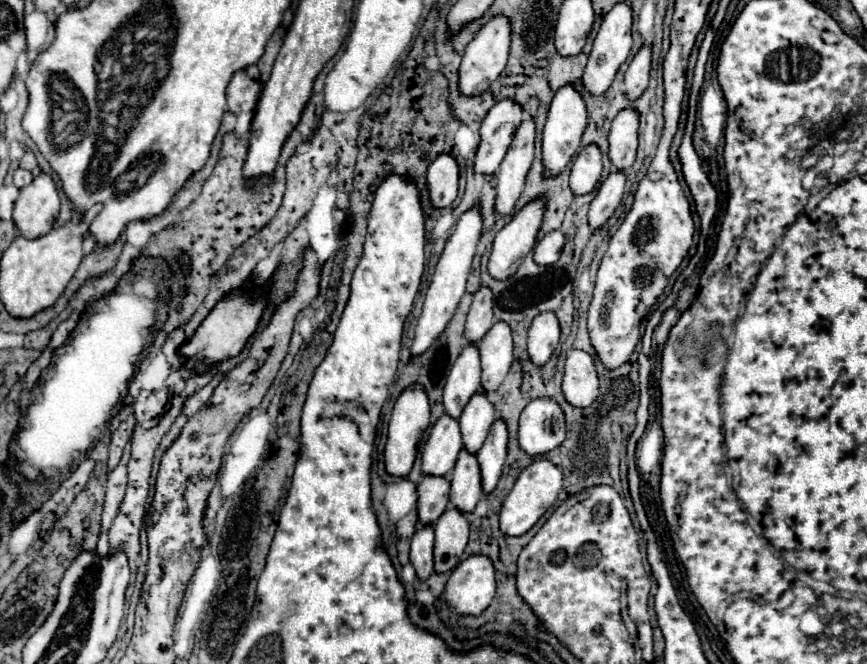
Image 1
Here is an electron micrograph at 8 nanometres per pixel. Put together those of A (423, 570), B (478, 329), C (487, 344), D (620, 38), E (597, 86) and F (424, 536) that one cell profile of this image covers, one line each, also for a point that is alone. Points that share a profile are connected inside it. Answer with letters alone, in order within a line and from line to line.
A F
B
C
D E

